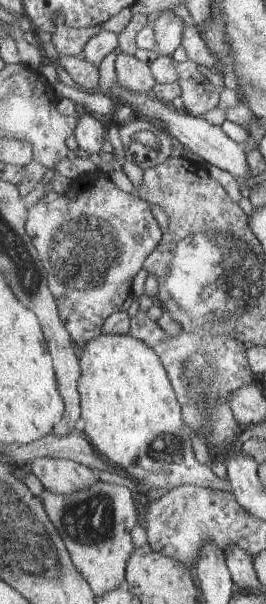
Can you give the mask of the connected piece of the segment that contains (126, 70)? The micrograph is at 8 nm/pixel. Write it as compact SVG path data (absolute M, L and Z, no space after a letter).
M122 51L117 56L117 78L120 84L134 92L134 94L152 94L157 82L152 76L150 65L135 56L124 54Z

